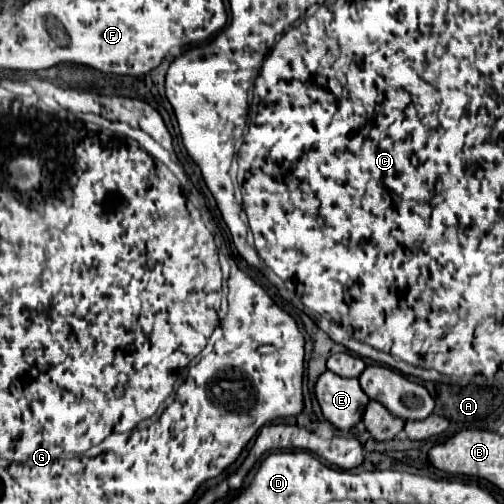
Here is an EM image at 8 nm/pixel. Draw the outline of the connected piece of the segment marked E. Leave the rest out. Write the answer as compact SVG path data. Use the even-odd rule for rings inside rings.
M329 370L319 376L315 384L315 398L325 420L329 420L337 430L351 430L357 422L361 422L363 406L369 402L357 378L341 378Z

